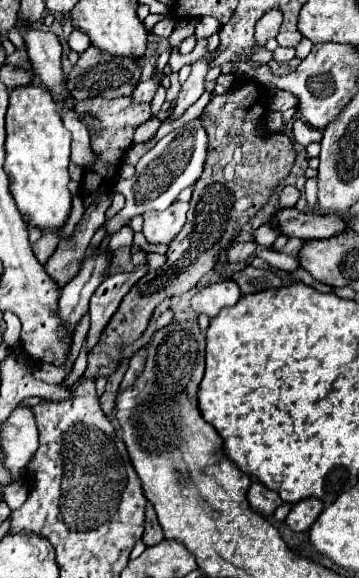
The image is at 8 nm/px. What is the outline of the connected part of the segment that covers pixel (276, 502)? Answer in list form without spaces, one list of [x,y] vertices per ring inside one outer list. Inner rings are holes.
[[[253,482],[251,484],[247,498],[249,498],[249,506],[255,512],[263,514],[263,516],[271,516],[283,504],[283,500],[279,498],[279,494],[275,494],[273,490],[265,488],[261,482]]]

